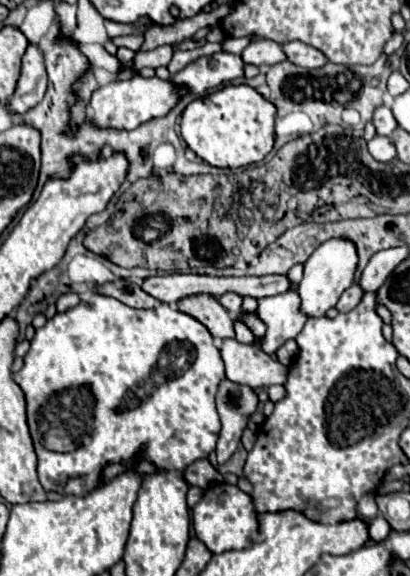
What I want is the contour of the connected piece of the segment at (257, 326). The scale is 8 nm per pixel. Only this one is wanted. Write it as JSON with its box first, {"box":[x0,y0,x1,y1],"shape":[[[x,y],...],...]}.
{"box":[242,313,266,347],"shape":[[[256,313],[246,315],[242,321],[244,321],[252,331],[254,331],[254,335],[256,335],[256,343],[254,343],[254,345],[258,345],[258,347],[260,347],[260,339],[262,339],[262,335],[264,335],[264,331],[266,331],[266,325],[258,319],[258,315],[256,315]]]}

